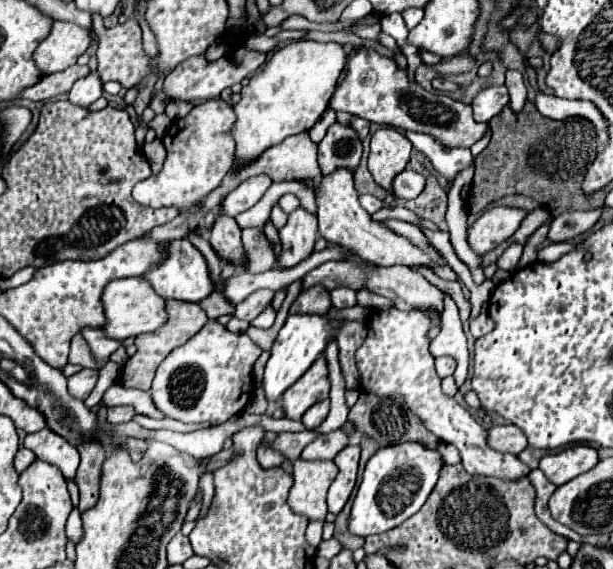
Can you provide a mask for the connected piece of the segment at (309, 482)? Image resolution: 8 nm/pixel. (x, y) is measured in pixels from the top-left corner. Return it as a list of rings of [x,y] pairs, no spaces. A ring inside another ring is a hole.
[[[294,460],[294,486],[288,504],[294,512],[308,516],[308,520],[322,520],[328,514],[326,494],[338,474],[334,460]]]

